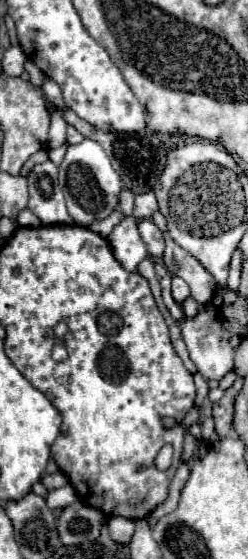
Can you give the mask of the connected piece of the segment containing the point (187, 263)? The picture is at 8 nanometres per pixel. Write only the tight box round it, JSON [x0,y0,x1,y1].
[164,234,218,304]

